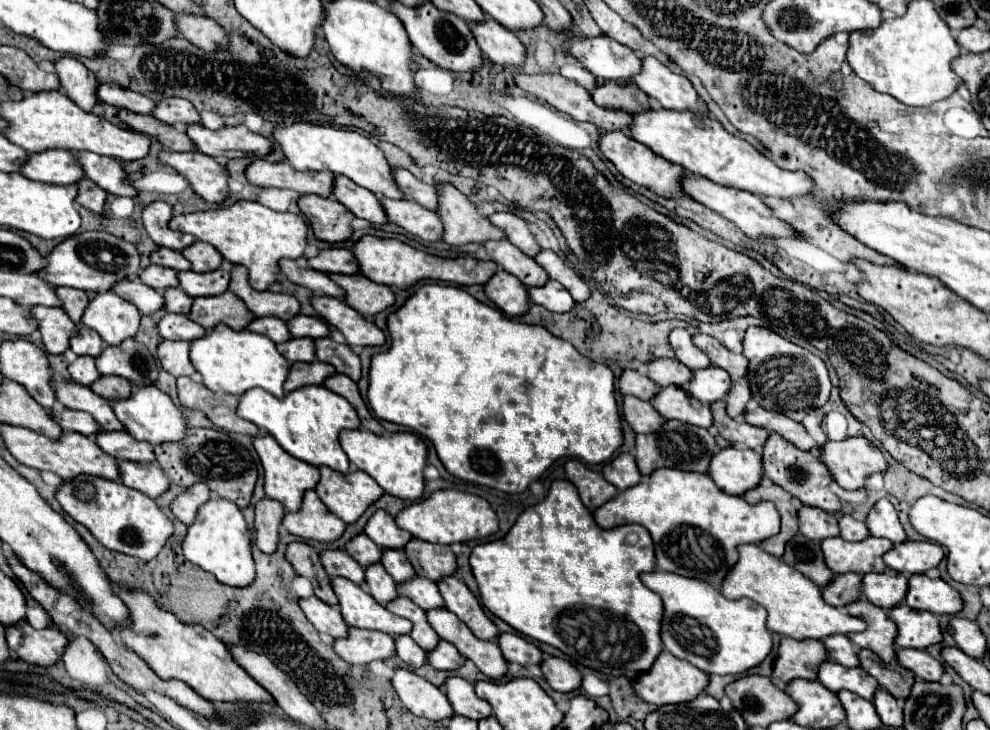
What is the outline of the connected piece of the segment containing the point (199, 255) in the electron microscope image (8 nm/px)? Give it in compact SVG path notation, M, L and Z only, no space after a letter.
M194 242L182 254L192 262L194 272L212 272L218 270L222 264L222 254L214 246L208 246L206 242Z

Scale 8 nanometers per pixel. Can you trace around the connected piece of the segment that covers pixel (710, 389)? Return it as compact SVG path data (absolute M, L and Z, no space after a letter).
M710 366L708 370L698 370L694 374L696 378L692 380L692 386L688 386L688 392L694 398L700 398L704 404L712 404L728 396L732 380L726 370L718 366Z

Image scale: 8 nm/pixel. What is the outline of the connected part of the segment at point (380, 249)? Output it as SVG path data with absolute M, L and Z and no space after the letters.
M364 236L354 246L354 256L366 278L384 286L394 286L398 290L406 290L420 280L440 280L440 282L452 282L458 286L472 286L472 284L484 286L492 278L492 274L496 274L498 270L496 262L482 262L470 256L454 258L454 260L438 258L438 256L430 256L426 252L414 250L412 246L402 244L400 240L386 240L386 238L376 238L376 236Z

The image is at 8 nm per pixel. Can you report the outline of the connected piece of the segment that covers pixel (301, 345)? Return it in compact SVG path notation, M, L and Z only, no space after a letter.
M290 338L288 342L278 344L278 352L288 362L314 362L316 360L314 340L310 338Z

